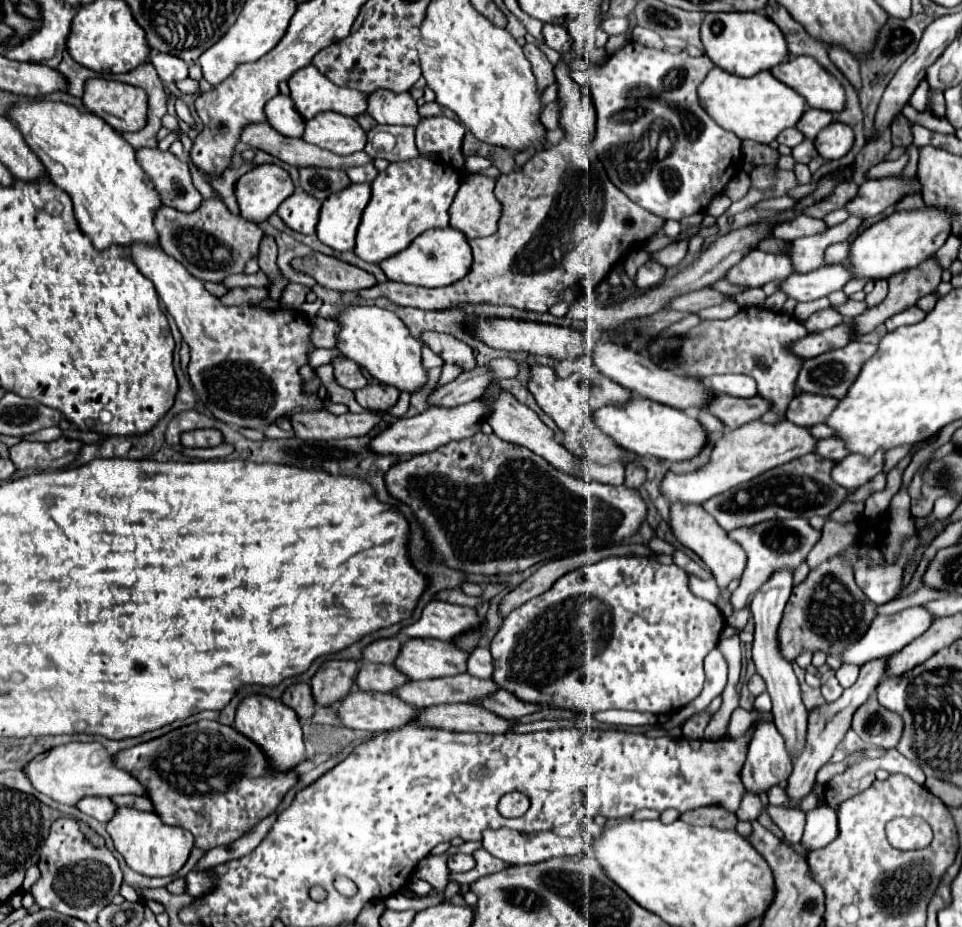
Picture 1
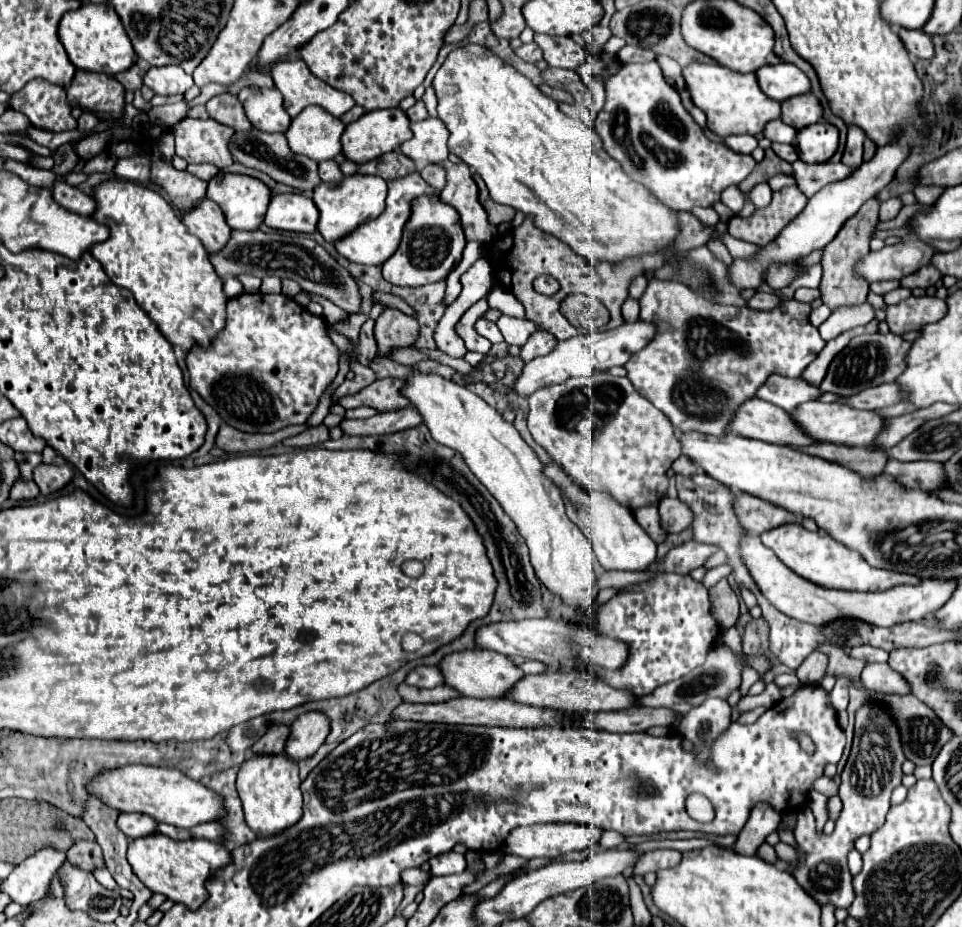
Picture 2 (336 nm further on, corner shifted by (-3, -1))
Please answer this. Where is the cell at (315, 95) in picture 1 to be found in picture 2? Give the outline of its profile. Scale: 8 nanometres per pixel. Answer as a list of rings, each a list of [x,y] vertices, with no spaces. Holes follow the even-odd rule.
[[[298,59],[298,61],[282,61],[282,63],[274,65],[272,67],[272,79],[276,83],[276,89],[280,89],[282,95],[284,95],[284,107],[290,113],[290,117],[296,117],[308,105],[320,105],[330,115],[342,117],[342,113],[346,113],[350,107],[356,105],[356,101],[348,93],[344,93],[340,89],[334,89],[326,81],[320,81],[318,77],[314,77],[302,59]]]

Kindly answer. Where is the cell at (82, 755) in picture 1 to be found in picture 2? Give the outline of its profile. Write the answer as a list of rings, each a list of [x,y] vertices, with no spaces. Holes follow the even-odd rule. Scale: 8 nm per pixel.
[[[124,765],[110,771],[102,769],[90,779],[86,791],[118,811],[138,811],[138,813],[120,813],[116,821],[118,829],[122,829],[122,833],[132,839],[156,833],[156,821],[190,829],[198,823],[216,821],[218,817],[224,815],[222,799],[214,791],[204,787],[200,781],[186,777],[178,769],[162,769],[152,765]]]

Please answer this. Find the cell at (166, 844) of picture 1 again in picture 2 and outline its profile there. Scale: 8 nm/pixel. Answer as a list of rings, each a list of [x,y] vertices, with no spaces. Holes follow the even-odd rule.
[[[152,833],[140,839],[132,839],[128,845],[128,863],[136,877],[152,891],[162,893],[176,903],[184,903],[190,909],[198,909],[208,893],[204,889],[204,881],[218,869],[230,863],[230,851],[226,851],[220,843],[208,839],[190,839],[190,841],[174,841],[162,833]]]

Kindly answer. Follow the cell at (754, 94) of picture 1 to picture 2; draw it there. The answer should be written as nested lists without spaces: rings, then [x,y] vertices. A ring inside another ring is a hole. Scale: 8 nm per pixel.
[[[692,63],[684,67],[684,79],[690,89],[692,101],[708,117],[708,129],[720,137],[728,135],[760,135],[768,121],[780,117],[780,103],[762,93],[756,73],[732,73],[722,65]]]

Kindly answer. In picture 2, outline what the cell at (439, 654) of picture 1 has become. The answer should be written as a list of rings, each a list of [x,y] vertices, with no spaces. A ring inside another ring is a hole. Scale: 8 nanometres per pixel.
[[[466,649],[450,653],[442,659],[442,665],[438,665],[438,669],[442,671],[444,683],[458,689],[460,695],[480,697],[480,699],[502,697],[522,677],[522,671],[512,663],[512,659],[508,659],[502,653],[486,649]]]

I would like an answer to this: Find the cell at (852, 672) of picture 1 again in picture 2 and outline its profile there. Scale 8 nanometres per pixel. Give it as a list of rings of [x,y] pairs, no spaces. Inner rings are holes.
[[[870,663],[870,665],[866,665],[866,669],[862,671],[862,681],[872,691],[898,693],[898,695],[910,693],[908,683],[896,671],[892,671],[886,663]]]

